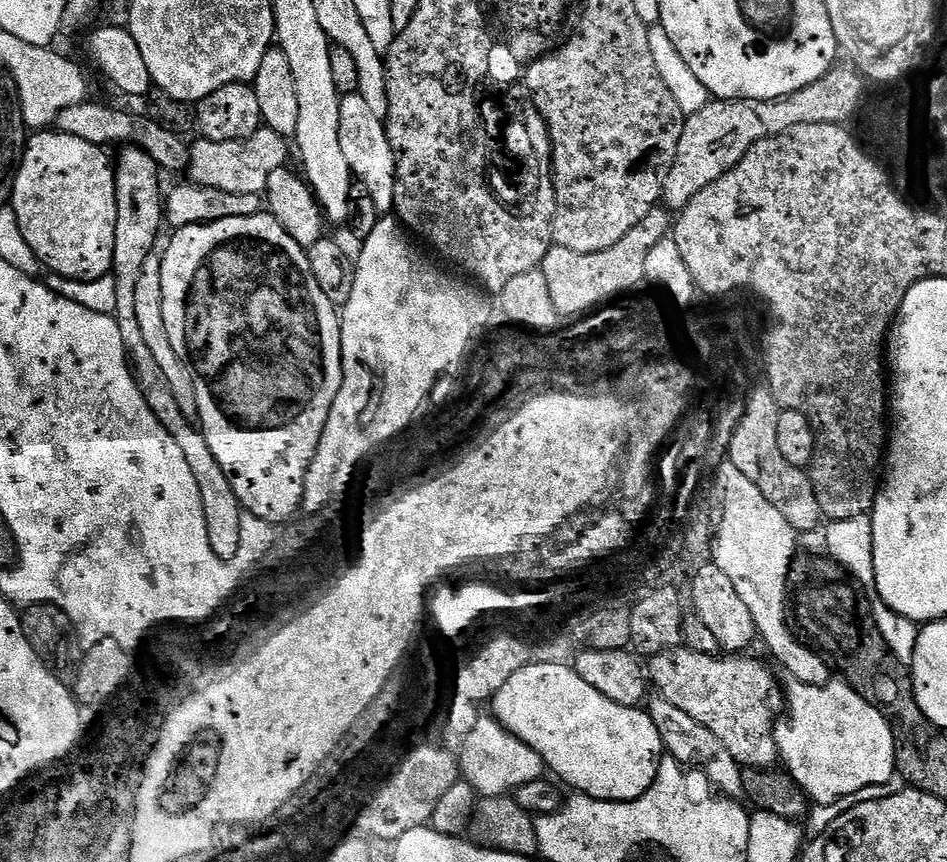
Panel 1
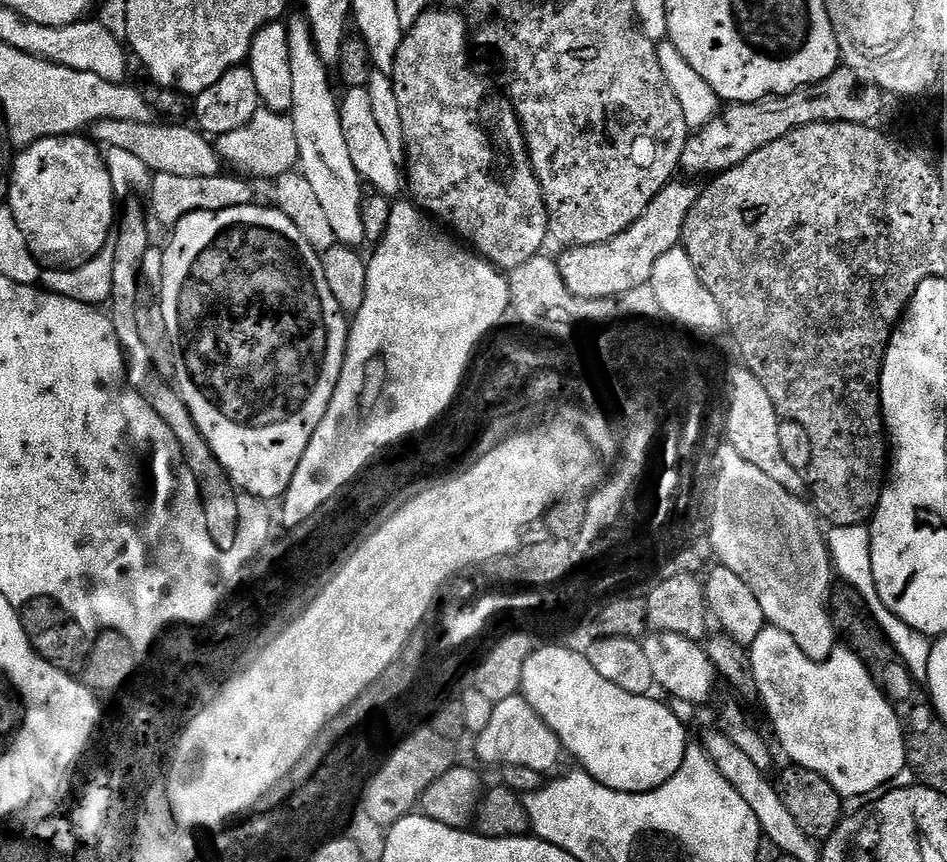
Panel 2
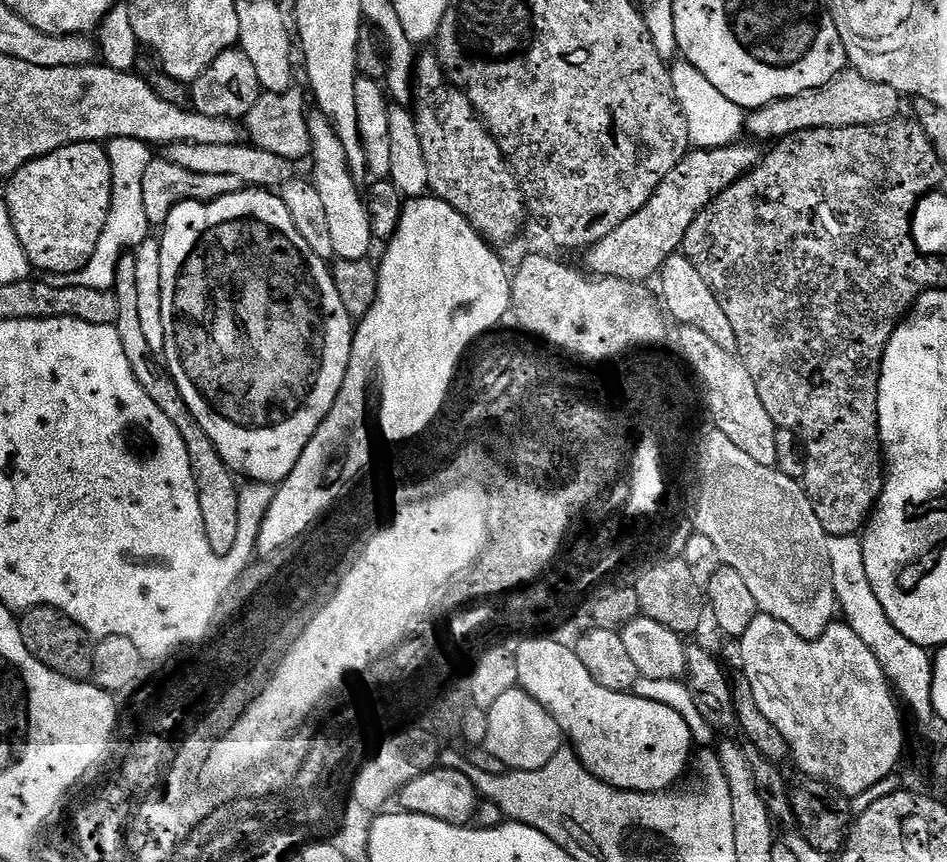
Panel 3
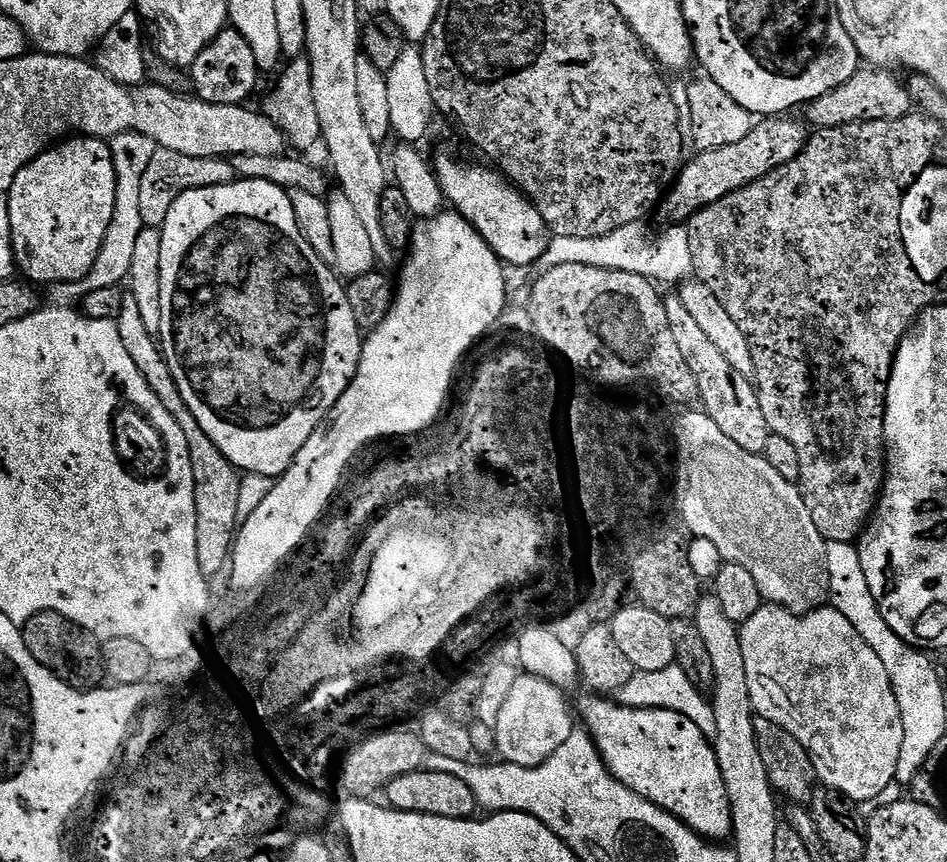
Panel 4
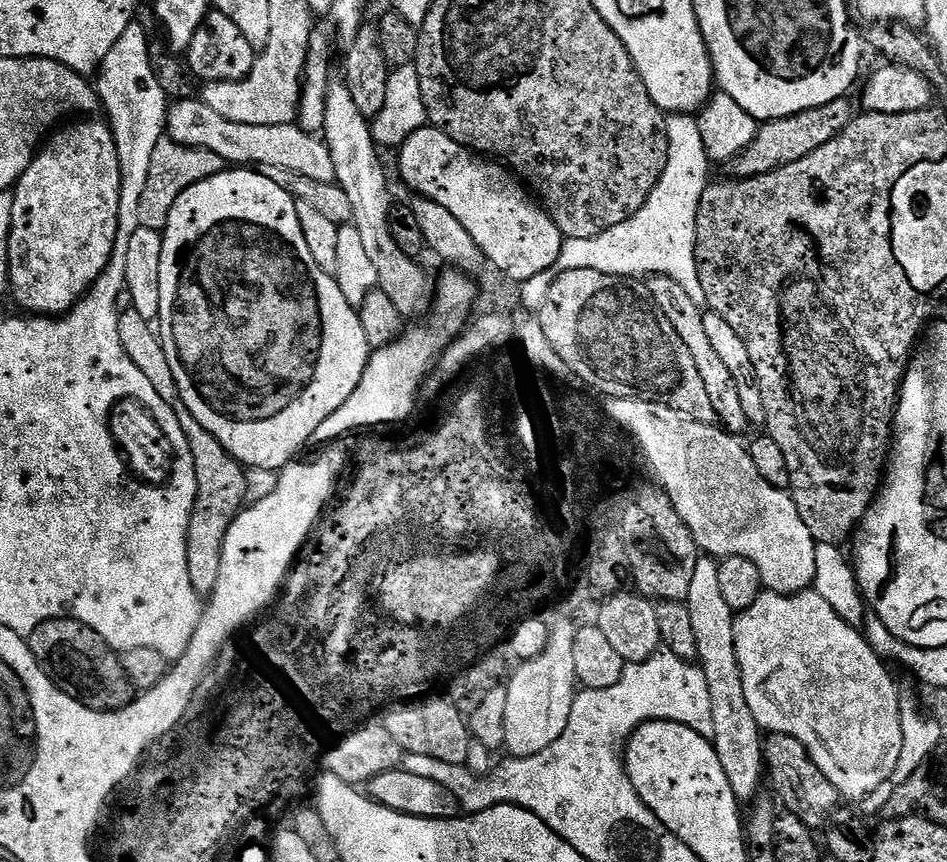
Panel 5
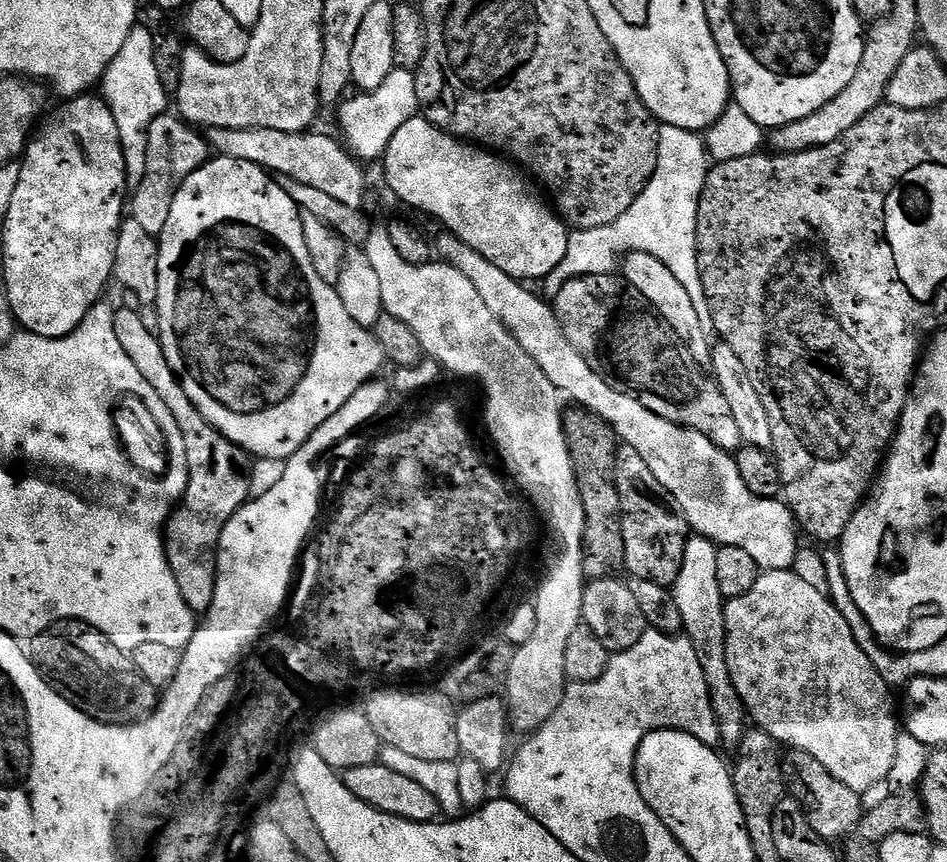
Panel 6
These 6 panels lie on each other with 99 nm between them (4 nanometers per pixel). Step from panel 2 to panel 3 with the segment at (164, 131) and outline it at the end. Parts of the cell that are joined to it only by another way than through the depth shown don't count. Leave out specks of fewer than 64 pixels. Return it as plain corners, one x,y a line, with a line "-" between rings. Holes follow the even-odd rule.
178,142
166,144
162,148
162,158
166,162
174,162
174,166
182,166
182,170
191,170
194,174
227,174
233,178
242,178
246,186
279,190
286,182
297,179
297,165
286,158
278,158
278,154
270,154
268,150
253,146
248,142
231,144
230,146
202,146
194,142

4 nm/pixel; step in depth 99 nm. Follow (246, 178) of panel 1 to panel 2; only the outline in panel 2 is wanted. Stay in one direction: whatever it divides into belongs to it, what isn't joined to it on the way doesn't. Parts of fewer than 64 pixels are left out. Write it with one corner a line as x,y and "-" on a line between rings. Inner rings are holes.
261,107
246,126
215,137
214,143
221,161
237,164
241,168
237,169
248,178
275,181
277,176
293,171
300,163
298,137
294,135
291,115
272,112
266,107

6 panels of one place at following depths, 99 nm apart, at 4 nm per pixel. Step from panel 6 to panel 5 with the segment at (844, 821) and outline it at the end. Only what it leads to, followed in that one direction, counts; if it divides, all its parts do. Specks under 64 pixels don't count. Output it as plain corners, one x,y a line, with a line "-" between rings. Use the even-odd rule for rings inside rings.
774,732
767,735
762,743
766,776
767,779
772,779
773,790
771,789
771,791
774,793
775,799
781,805
784,803
783,807
787,812
798,817
806,827
813,830
819,829
828,819
828,815
835,812
841,803
840,793
824,777
822,770
818,770
818,766
814,766
810,754
802,746
802,742
798,742
786,734

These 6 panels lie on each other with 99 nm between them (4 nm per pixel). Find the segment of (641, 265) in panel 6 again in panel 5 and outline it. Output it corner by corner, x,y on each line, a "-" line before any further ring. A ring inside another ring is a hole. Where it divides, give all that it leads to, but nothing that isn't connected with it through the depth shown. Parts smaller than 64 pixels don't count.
665,276
647,277
646,291
652,303
659,310
662,319
676,331
678,338
686,346
686,350
690,350
690,358
694,358
694,366
698,368
698,374
702,374
702,383
706,386
706,395
710,398
711,405
714,406
717,421
729,433
740,434
743,428
749,427
748,419
742,411
742,402
738,399
738,386
734,382
734,374
726,370
722,357
714,351
714,346
711,345
710,338
706,335
701,305
692,301
686,295
686,290
678,286
678,282

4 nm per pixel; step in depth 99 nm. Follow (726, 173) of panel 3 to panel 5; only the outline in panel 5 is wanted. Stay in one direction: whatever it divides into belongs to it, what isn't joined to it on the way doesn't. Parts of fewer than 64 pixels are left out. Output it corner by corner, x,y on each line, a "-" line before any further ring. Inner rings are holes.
841,98
826,106
818,106
810,110
802,110
798,114
790,114
786,118
763,121
757,127
756,137
750,145
745,146
739,156
727,161
731,175
737,180
749,180
762,174
770,174
782,166
790,166
790,162
798,162
798,158
806,158
806,154
814,154
818,146
830,142
852,120
854,109
851,99

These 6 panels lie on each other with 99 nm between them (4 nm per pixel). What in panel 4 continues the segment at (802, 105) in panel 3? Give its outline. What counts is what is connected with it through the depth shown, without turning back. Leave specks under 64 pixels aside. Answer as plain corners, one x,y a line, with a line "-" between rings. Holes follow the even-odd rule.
871,66
861,67
842,86
822,94
822,98
814,98
803,109
802,116
813,129
846,126
858,122
882,122
897,120
913,111
905,81
899,80
899,75
888,70

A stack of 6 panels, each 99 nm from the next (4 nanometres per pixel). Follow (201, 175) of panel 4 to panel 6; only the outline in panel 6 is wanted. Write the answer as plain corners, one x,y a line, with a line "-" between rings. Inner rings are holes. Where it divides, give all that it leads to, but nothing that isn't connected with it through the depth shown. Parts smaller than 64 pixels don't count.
176,114
154,118
148,131
146,174
130,196
131,219
139,222
151,236
159,238
162,230
166,230
166,218
170,218
174,194
182,186
182,182
186,182
186,178
190,178
194,170
207,164
209,159
210,145
207,139
187,120

